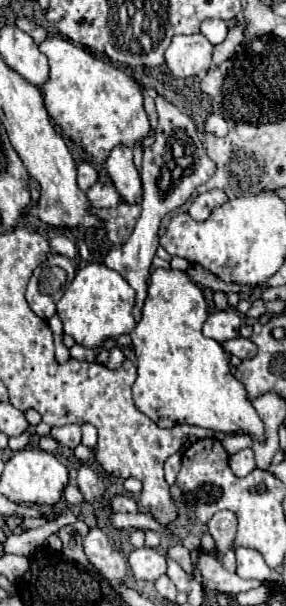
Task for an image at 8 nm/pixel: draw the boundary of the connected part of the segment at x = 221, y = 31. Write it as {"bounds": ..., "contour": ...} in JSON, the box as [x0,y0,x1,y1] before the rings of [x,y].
{"bounds":[200,18,228,44],"contour":[[[208,18],[202,22],[200,34],[206,36],[212,44],[220,44],[220,42],[224,42],[224,38],[228,34],[228,24],[220,18]]]}

